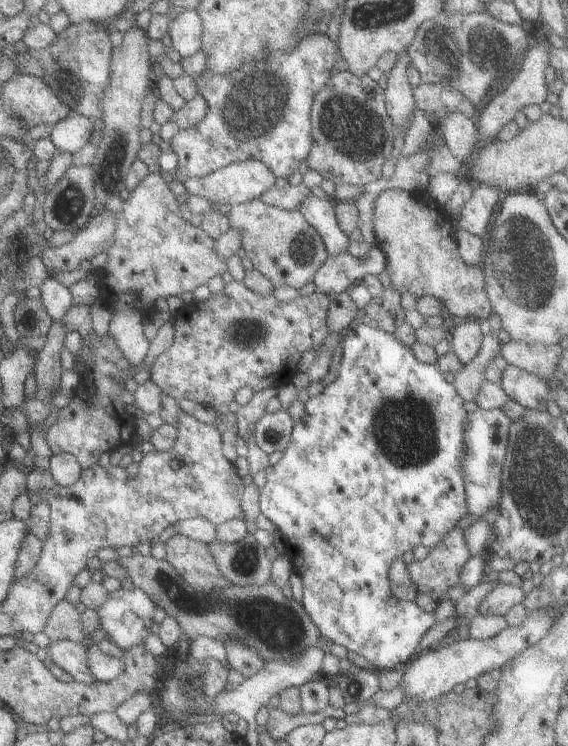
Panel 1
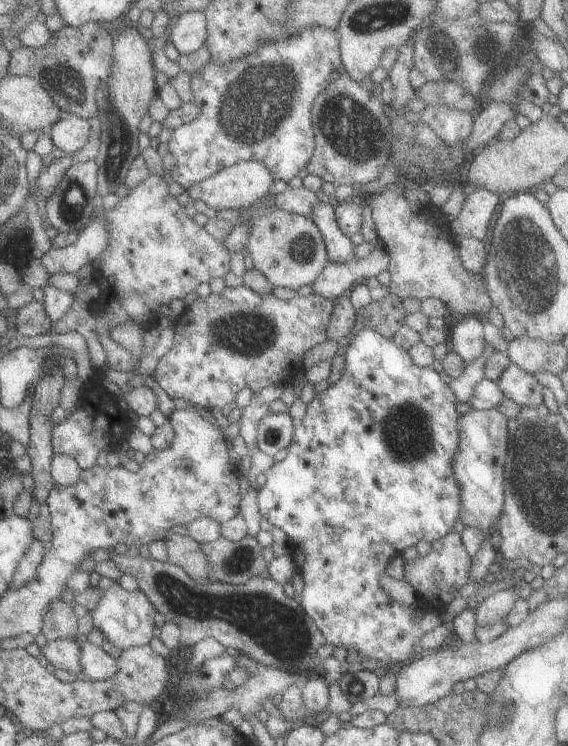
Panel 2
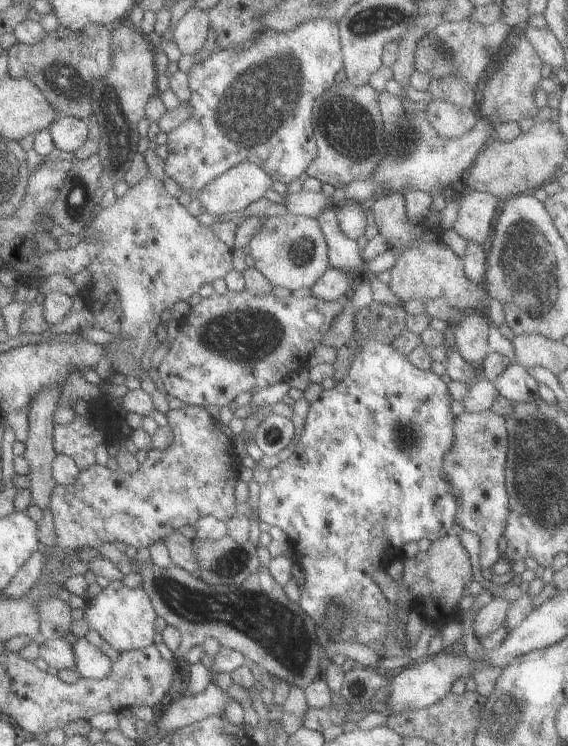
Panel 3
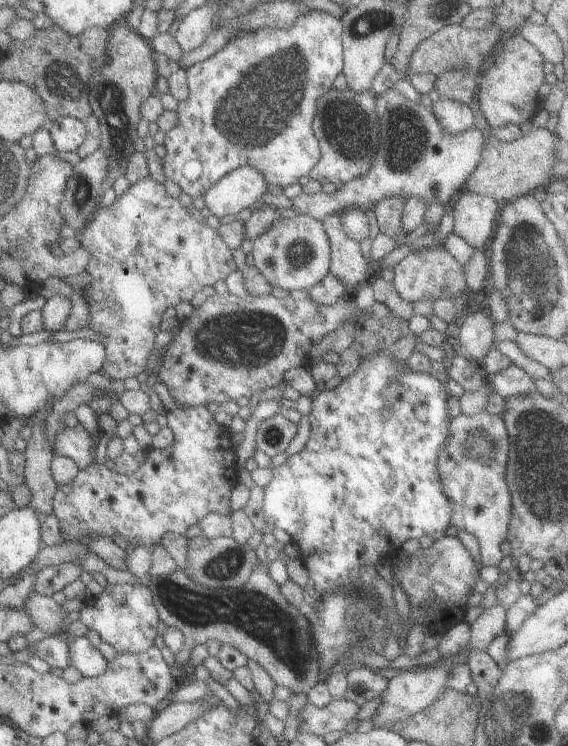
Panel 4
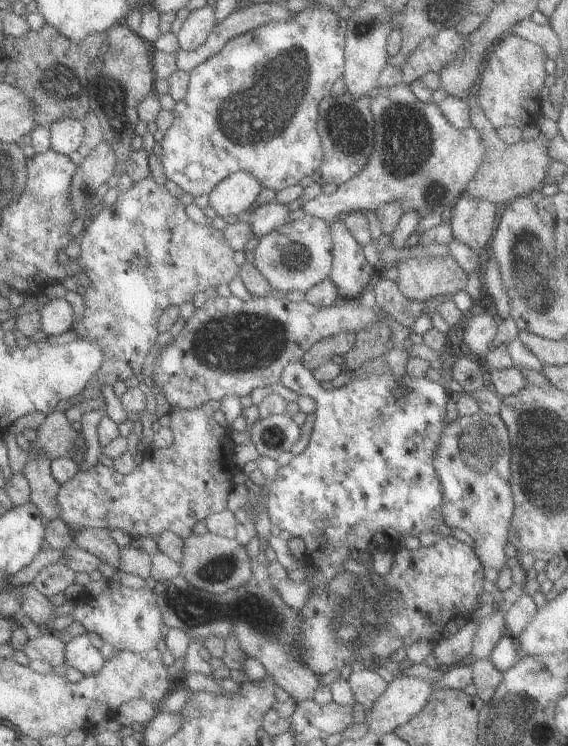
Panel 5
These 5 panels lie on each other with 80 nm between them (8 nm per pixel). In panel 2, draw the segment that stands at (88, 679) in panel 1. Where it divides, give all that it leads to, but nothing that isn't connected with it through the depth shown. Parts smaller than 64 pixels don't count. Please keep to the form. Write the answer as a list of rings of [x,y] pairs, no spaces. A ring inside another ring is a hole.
[[[55,639],[46,641],[40,647],[43,658],[53,668],[76,674],[76,678],[85,679],[80,673],[80,645],[77,639]]]

